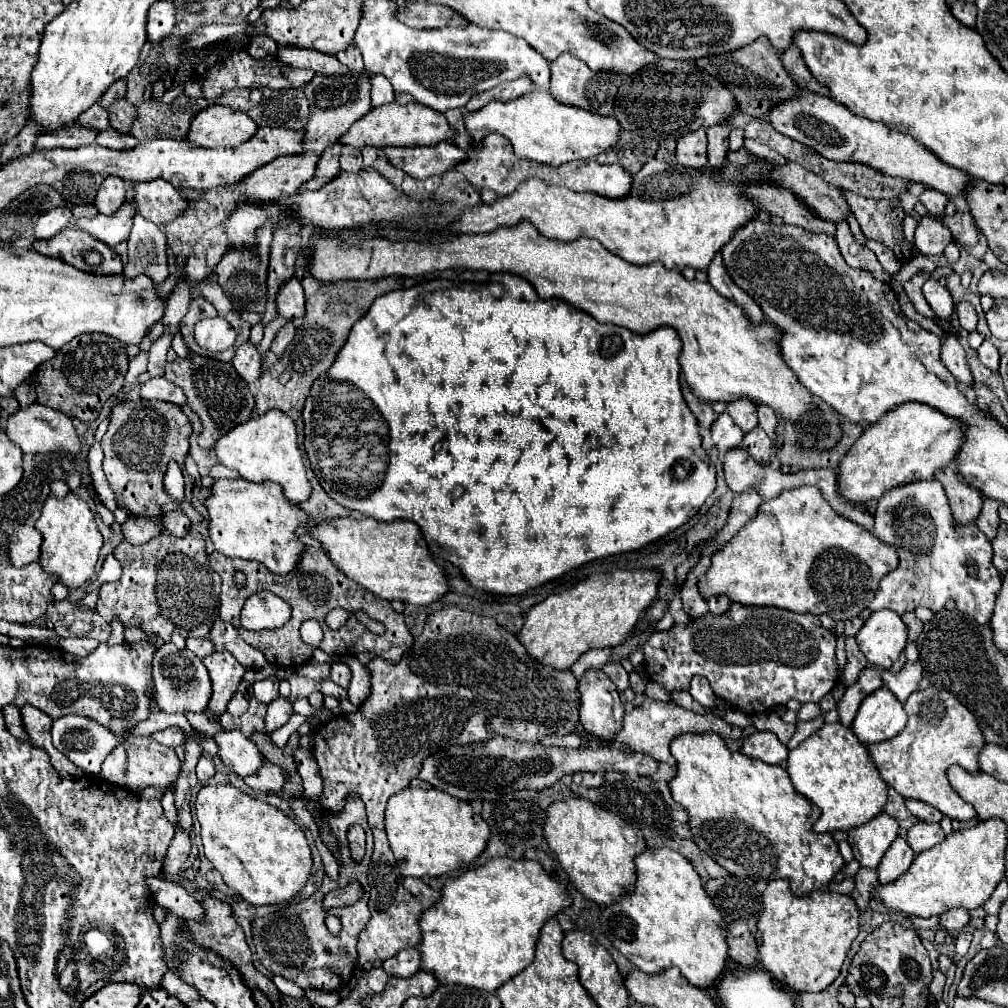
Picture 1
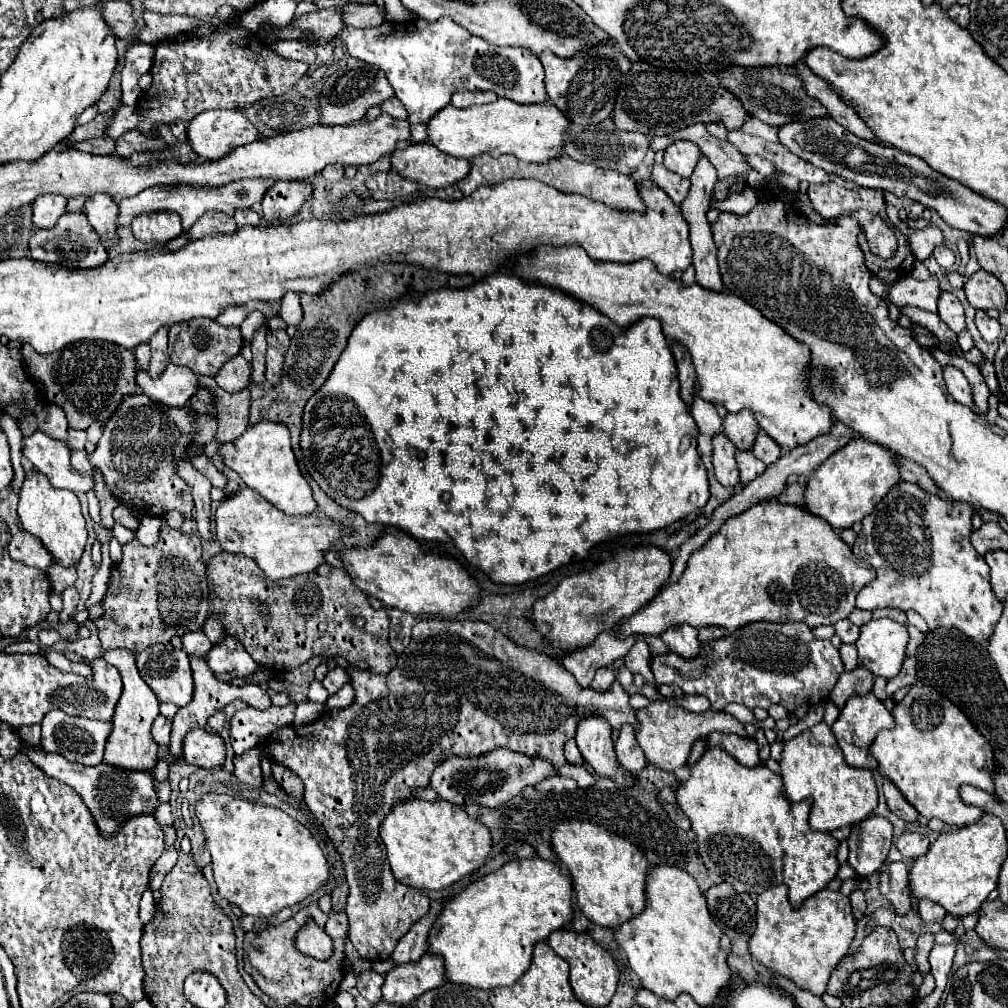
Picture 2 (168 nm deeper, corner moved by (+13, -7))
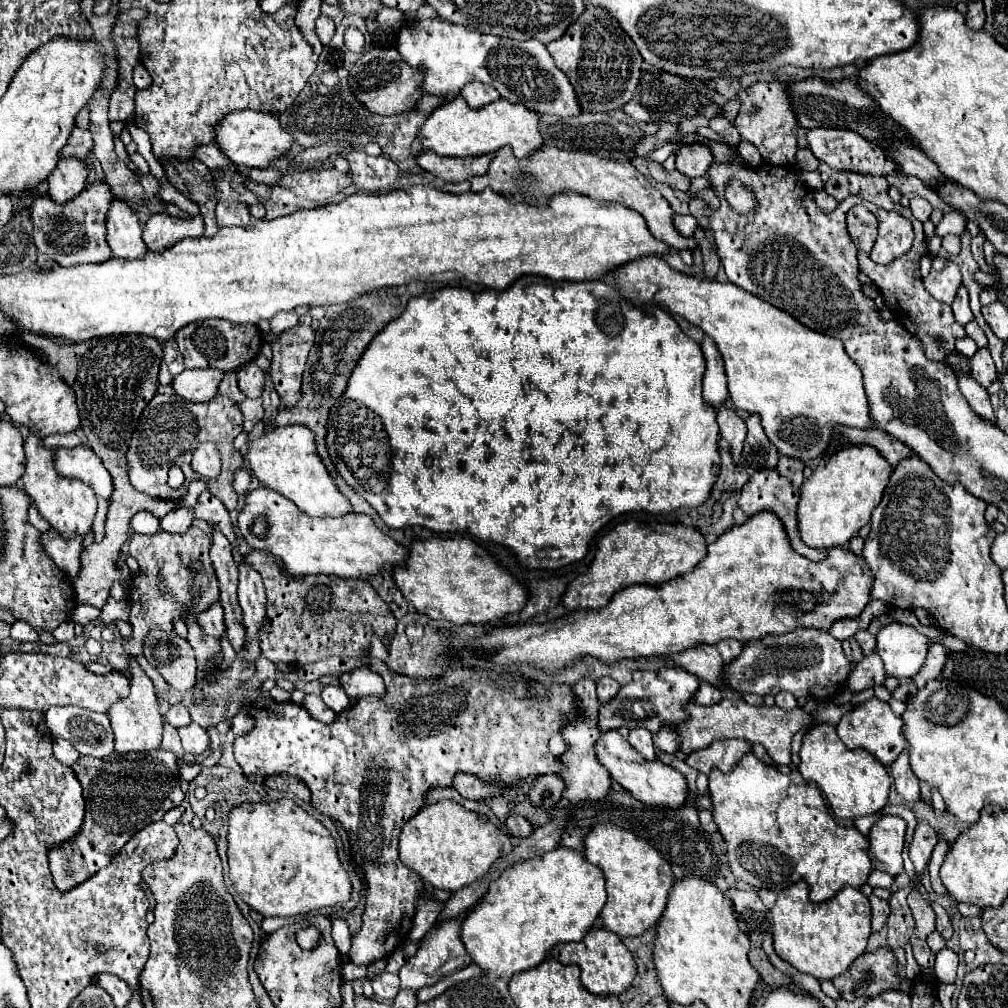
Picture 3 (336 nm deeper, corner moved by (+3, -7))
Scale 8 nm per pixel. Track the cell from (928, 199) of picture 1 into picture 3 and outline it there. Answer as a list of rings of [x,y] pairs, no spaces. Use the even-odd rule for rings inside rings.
[[[914,197],[910,201],[910,209],[912,209],[912,215],[918,219],[918,221],[928,221],[930,219],[930,213],[932,213],[932,205],[922,199],[922,197]]]

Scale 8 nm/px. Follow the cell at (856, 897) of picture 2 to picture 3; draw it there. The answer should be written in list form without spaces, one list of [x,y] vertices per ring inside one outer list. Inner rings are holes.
[[[870,895],[870,905],[872,905],[872,929],[880,931],[890,915],[890,905],[884,899],[878,899],[876,895]]]

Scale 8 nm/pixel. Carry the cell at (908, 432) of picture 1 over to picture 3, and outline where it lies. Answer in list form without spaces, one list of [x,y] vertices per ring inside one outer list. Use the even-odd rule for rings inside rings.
[[[846,445],[822,457],[812,477],[800,487],[796,509],[800,539],[814,549],[846,545],[870,521],[870,513],[880,503],[890,473],[890,463],[870,445]]]

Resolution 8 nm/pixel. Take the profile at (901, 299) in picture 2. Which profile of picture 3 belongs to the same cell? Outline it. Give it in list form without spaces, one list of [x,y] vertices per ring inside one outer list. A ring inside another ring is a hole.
[[[934,257],[932,269],[928,277],[924,277],[924,287],[928,293],[932,293],[938,301],[942,303],[952,303],[956,297],[956,291],[962,283],[962,273],[960,267],[944,257]]]

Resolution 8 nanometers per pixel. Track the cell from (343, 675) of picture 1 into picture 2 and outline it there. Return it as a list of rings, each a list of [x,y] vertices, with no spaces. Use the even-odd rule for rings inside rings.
[[[334,667],[334,669],[330,669],[330,671],[326,673],[322,685],[324,685],[324,689],[332,695],[332,693],[336,693],[336,691],[338,691],[344,683],[348,683],[348,681],[350,681],[350,679],[348,679],[346,671],[344,671],[342,667]]]

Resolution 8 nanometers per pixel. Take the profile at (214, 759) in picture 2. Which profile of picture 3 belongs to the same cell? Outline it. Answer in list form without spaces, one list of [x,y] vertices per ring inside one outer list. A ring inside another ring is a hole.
[[[190,723],[186,727],[180,727],[178,729],[178,735],[180,735],[182,747],[184,747],[186,753],[206,755],[210,751],[210,737],[208,737],[206,729],[202,729],[200,725]]]

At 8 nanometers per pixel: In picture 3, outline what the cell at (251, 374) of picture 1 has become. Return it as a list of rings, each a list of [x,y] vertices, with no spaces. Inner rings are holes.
[[[254,361],[236,369],[236,375],[238,375],[238,387],[248,399],[258,399],[262,395],[262,391],[264,391],[264,371]]]

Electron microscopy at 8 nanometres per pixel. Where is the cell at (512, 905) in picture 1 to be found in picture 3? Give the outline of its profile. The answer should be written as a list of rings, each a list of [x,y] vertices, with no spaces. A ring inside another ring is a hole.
[[[556,847],[540,857],[520,861],[490,883],[488,893],[462,923],[462,941],[474,963],[500,979],[540,965],[558,943],[580,941],[606,903],[606,879],[584,853]]]

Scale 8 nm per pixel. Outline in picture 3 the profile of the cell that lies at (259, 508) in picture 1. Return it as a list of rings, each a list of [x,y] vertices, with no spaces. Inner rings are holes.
[[[268,487],[254,489],[246,495],[246,505],[238,515],[238,529],[252,549],[272,553],[286,565],[288,573],[296,577],[328,573],[366,579],[378,575],[386,567],[404,567],[408,559],[408,549],[384,535],[368,515],[348,513],[344,517],[310,517],[290,499]]]

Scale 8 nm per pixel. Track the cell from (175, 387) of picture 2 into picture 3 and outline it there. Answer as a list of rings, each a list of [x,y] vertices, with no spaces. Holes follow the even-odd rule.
[[[184,369],[174,377],[172,387],[188,401],[210,401],[218,395],[218,385],[224,373],[220,369]]]

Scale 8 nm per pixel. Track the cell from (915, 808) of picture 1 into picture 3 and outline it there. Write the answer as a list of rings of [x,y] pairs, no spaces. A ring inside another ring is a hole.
[[[902,751],[898,755],[898,759],[892,763],[892,777],[894,777],[894,785],[896,791],[908,801],[914,803],[920,799],[920,781],[916,779],[916,775],[910,769],[908,763],[908,753]]]

